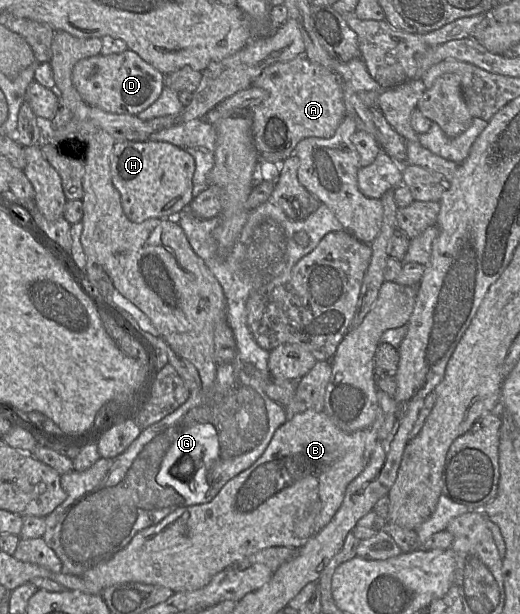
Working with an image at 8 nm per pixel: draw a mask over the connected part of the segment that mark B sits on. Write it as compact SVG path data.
M378 389L377 391L377 398L378 416L376 420L370 427L352 433L341 430L324 411L317 412L310 409L288 418L287 421L274 432L272 439L264 453L249 468L230 479L210 502L188 507L180 507L174 510L159 523L139 531L125 548L118 551L107 561L87 570L81 577L84 580L94 583L102 590L115 584L139 582L167 587L173 590L175 593L194 591L206 586L211 581L213 576L215 576L217 573L260 550L277 546L293 548L302 547L310 538L315 536L323 527L325 527L330 522L343 502L347 486L366 467L370 456L376 446L378 434L384 424L385 417L393 407L394 401L394 399L390 397L389 394L380 389Z

